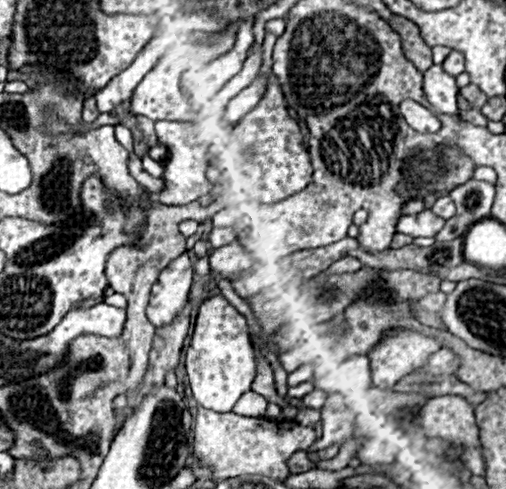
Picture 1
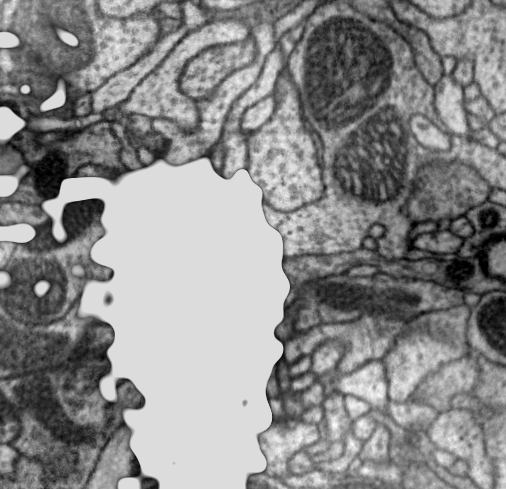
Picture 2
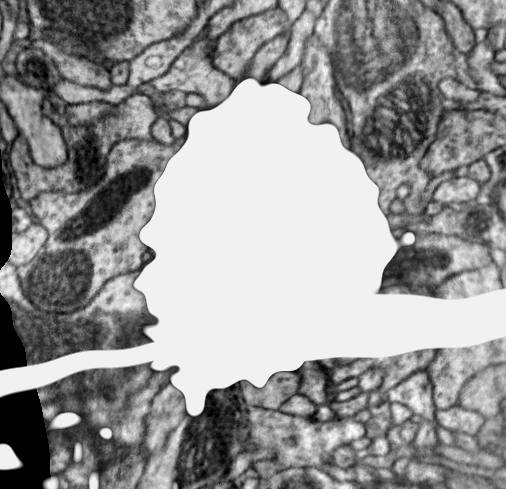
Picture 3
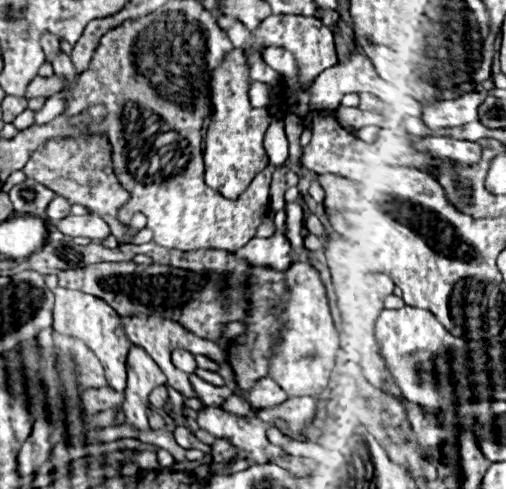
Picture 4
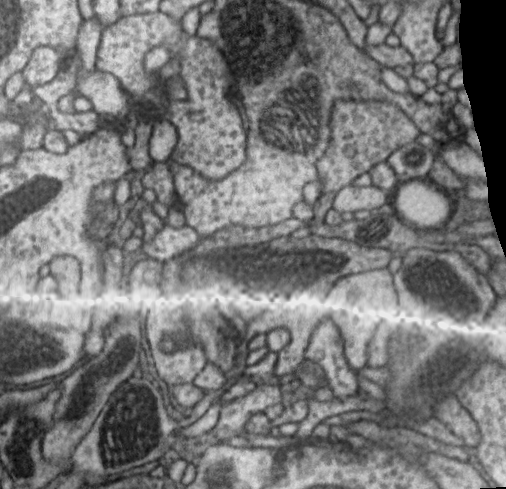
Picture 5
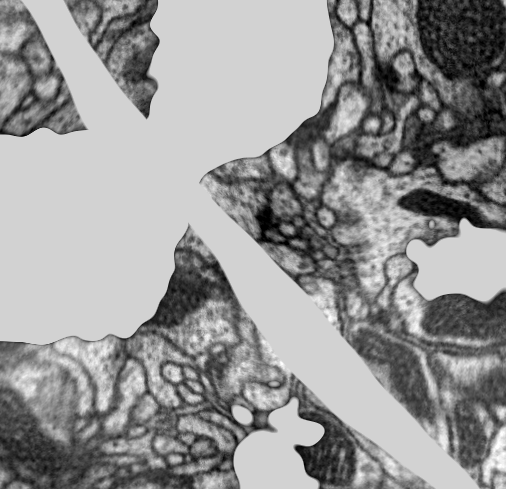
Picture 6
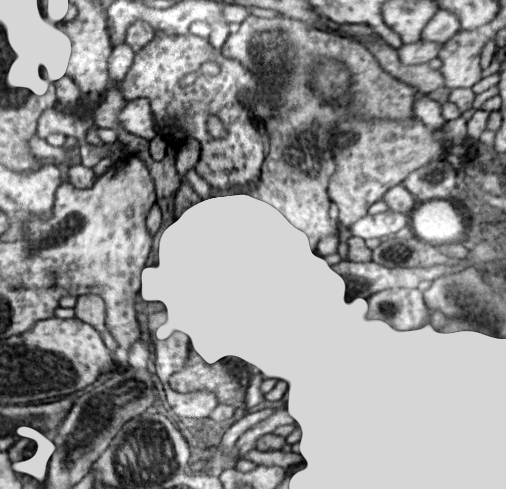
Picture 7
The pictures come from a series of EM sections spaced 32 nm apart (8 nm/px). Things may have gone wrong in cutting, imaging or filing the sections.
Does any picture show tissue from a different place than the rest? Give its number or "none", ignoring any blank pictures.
none

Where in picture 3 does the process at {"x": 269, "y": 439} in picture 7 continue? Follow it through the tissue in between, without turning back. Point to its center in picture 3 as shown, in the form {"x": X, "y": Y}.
{"x": 345, "y": 457}

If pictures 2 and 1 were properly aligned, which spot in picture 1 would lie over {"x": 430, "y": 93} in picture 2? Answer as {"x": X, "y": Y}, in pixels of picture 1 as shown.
{"x": 421, "y": 79}

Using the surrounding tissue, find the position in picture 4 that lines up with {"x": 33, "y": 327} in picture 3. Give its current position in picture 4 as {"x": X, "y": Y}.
{"x": 502, "y": 355}

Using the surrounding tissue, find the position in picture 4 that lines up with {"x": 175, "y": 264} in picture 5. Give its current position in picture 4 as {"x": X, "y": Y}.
{"x": 270, "y": 272}

